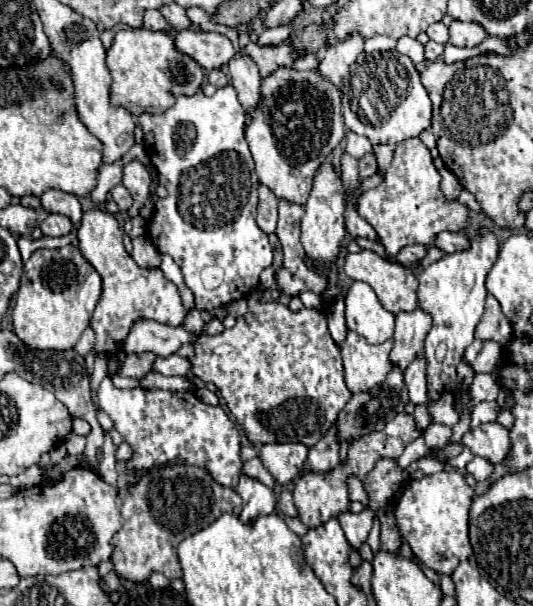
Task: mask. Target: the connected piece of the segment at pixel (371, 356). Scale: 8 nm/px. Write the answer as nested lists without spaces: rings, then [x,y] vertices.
[[[349,331],[347,339],[339,345],[345,367],[345,383],[351,393],[369,391],[371,387],[385,381],[385,375],[393,369],[389,353],[393,349],[393,339],[385,343],[371,345],[361,335]]]

